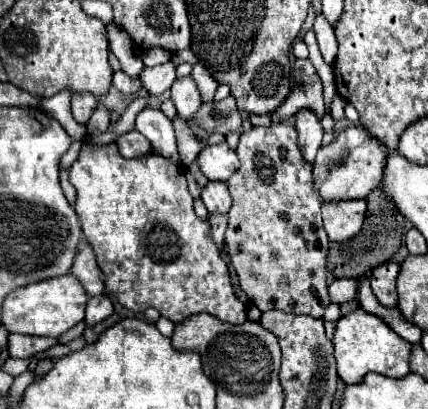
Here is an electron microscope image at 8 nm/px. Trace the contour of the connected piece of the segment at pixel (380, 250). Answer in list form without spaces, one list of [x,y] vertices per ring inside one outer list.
[[[381,189],[373,191],[367,197],[367,217],[365,217],[365,223],[363,223],[361,231],[363,233],[355,235],[349,241],[331,243],[327,261],[329,261],[329,269],[333,271],[335,277],[353,277],[353,279],[357,279],[359,275],[365,275],[373,267],[377,267],[383,259],[391,259],[393,255],[399,253],[401,237],[405,233],[405,217],[399,213],[395,203],[381,193]]]

